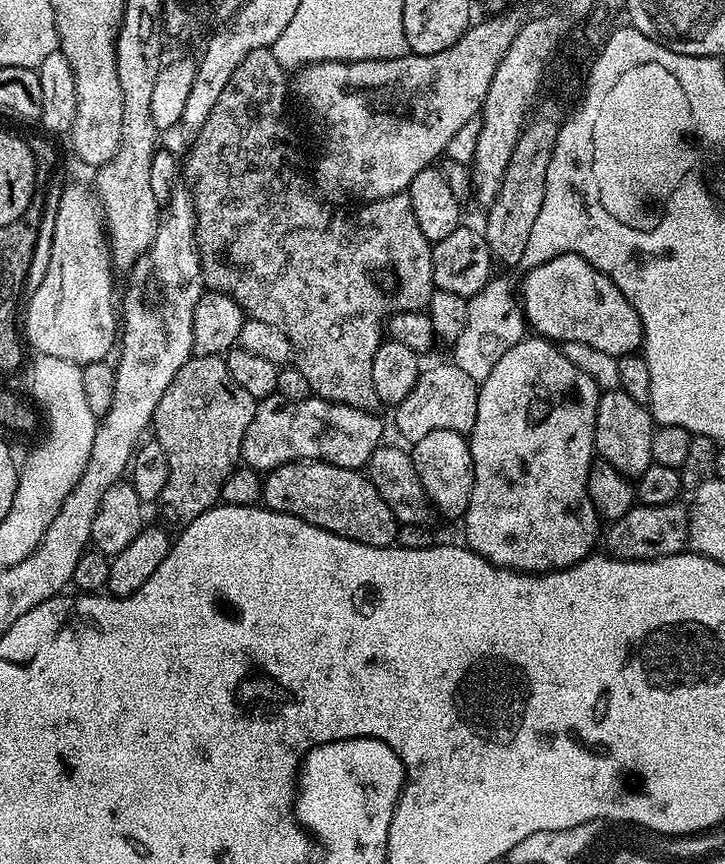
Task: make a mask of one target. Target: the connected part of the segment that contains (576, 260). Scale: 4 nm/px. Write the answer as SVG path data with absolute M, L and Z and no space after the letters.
M563 252L549 260L541 260L538 266L527 269L524 280L524 300L522 296L522 311L527 327L533 333L539 334L545 340L563 342L586 342L586 346L594 346L594 350L602 350L614 357L631 356L643 345L644 323L638 318L634 306L614 286L611 276L598 271L586 258L573 252Z

